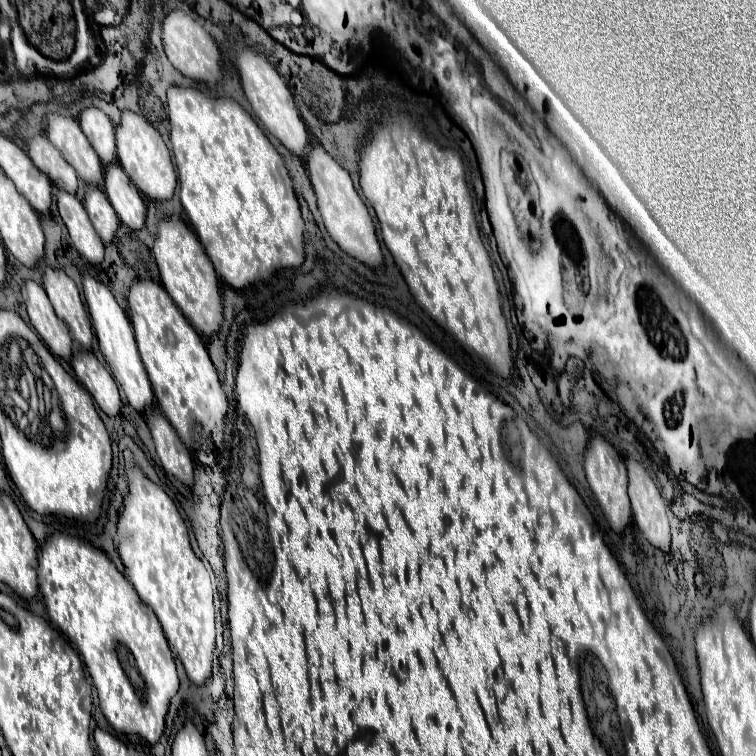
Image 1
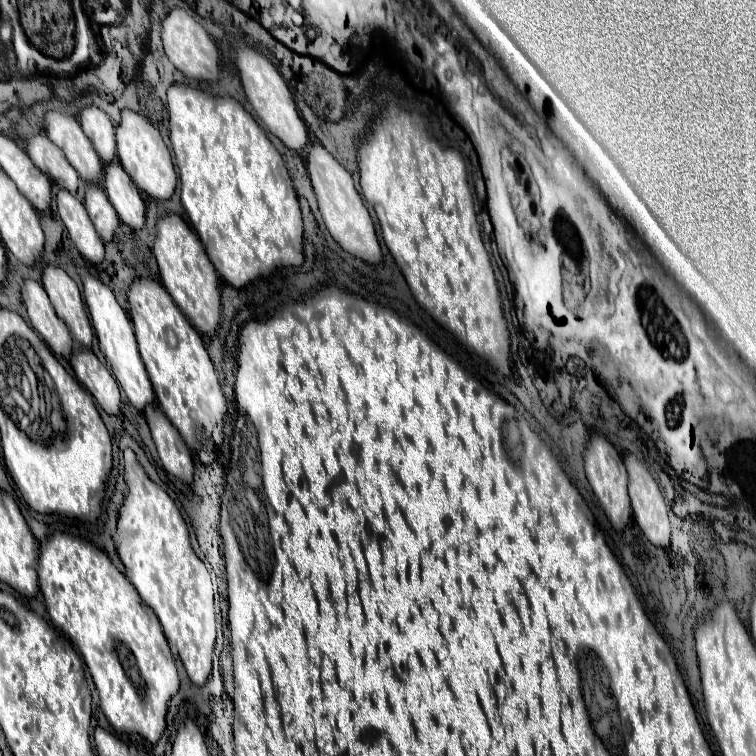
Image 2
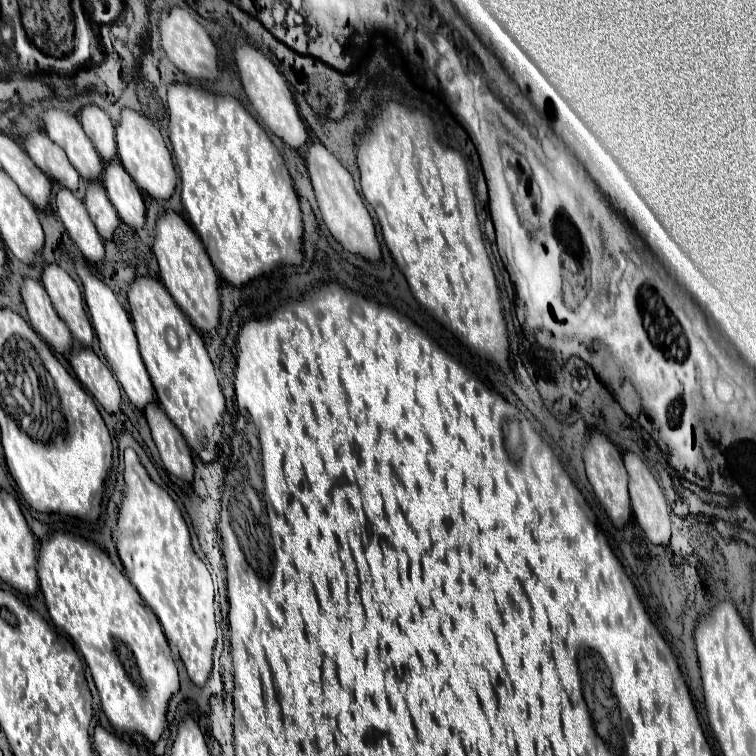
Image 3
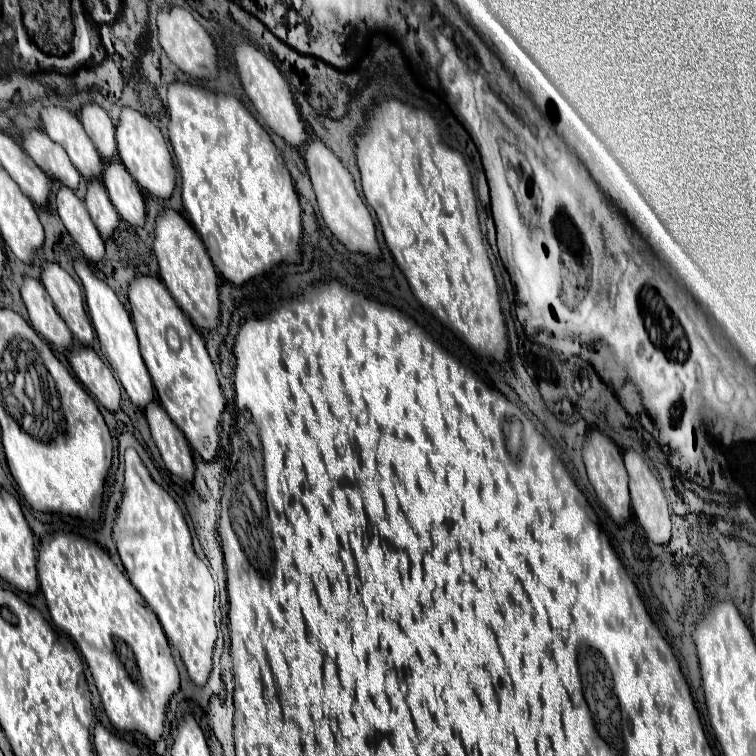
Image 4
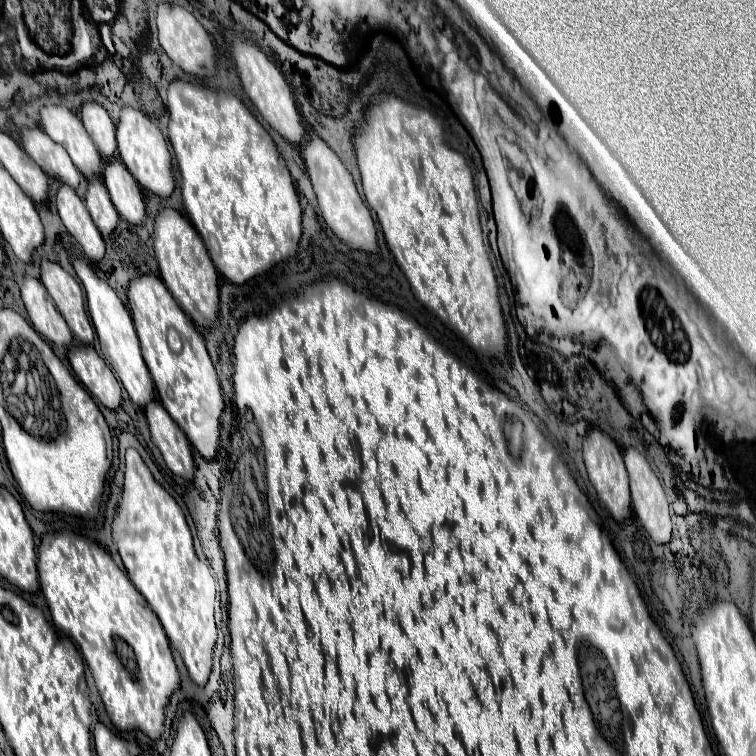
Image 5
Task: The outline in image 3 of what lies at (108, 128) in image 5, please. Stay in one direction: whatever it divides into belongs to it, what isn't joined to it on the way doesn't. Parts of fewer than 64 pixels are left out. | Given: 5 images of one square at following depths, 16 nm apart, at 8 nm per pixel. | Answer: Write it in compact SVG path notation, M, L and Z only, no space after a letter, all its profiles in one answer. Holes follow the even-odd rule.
M90 104L80 112L80 124L86 136L92 140L96 152L104 162L110 162L116 156L116 140L114 140L114 124L104 110Z

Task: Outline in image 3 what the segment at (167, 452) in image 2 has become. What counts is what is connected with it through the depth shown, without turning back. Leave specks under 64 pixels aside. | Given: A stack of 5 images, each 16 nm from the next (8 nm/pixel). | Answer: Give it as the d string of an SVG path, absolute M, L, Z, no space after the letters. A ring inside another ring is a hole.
M152 402L144 410L152 438L156 442L156 448L160 452L160 458L164 462L164 468L174 474L176 478L184 482L192 482L194 474L194 462L190 448L184 444L184 438L180 436L178 428L168 420L164 410Z

